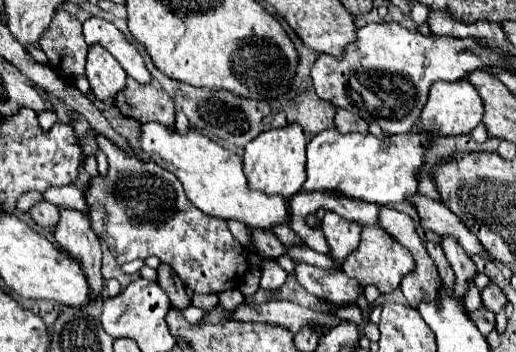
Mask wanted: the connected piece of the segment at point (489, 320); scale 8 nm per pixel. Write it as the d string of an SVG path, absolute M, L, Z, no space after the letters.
M480 307L480 309L472 311L472 313L470 313L470 319L476 323L476 327L478 327L478 329L482 329L482 333L484 333L484 335L488 335L490 331L494 331L494 327L496 327L494 313L492 313L492 311L488 311L486 307Z

